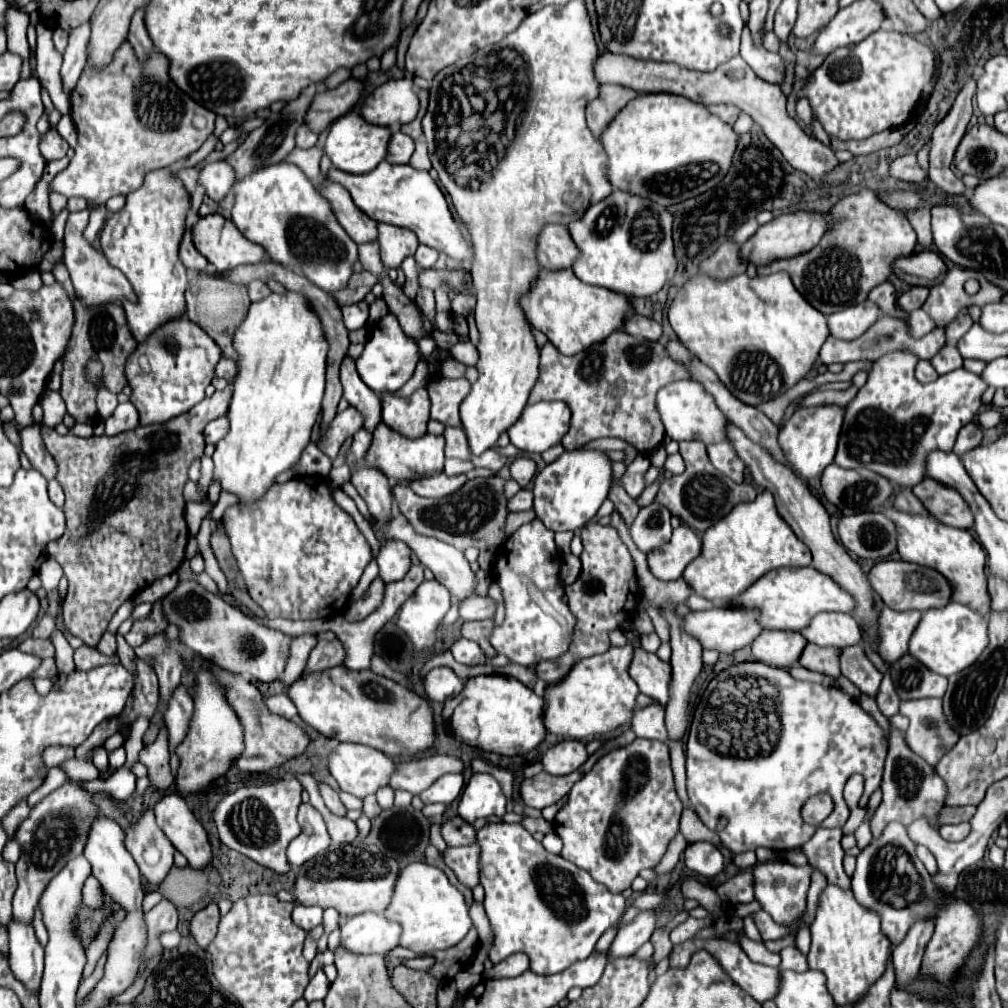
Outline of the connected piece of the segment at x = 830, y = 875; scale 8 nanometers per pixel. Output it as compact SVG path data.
M818 828L802 850L808 856L808 862L826 874L830 884L850 888L850 878L842 868L842 836L842 828Z

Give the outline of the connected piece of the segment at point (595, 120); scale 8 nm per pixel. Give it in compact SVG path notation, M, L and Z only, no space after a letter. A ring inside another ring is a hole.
M606 84L604 88L600 88L600 96L586 104L586 120L588 120L588 128L592 130L592 134L598 138L602 134L602 130L606 128L606 124L634 96L636 96L636 92L630 90L630 88L624 88L624 86Z

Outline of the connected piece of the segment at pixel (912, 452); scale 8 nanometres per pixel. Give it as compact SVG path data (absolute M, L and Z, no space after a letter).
M892 352L874 362L868 382L858 390L856 398L844 408L844 424L840 432L838 452L834 462L842 468L866 468L876 474L890 478L896 486L914 486L924 478L924 460L930 450L950 452L960 428L978 416L982 406L980 396L986 384L980 376L958 368L954 372L941 375L930 384L922 384L915 378L915 363L918 357L908 352Z

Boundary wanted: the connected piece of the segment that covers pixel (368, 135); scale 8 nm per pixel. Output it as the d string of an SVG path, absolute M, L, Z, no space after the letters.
M348 112L342 118L332 122L324 142L324 154L330 158L336 170L342 170L348 174L366 174L374 170L378 162L384 160L388 138L390 138L390 128L368 124L358 112Z

